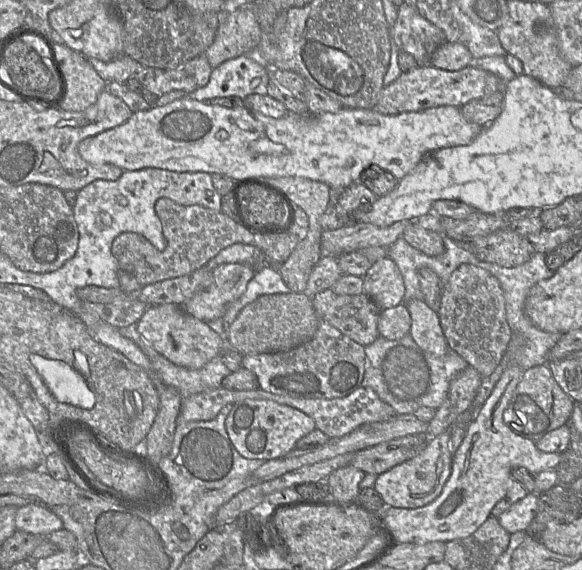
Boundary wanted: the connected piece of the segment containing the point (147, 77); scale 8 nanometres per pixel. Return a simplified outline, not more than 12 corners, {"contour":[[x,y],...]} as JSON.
{"contour":[[143,68],[132,77],[157,95],[198,89],[192,79],[173,79],[169,70]]}

